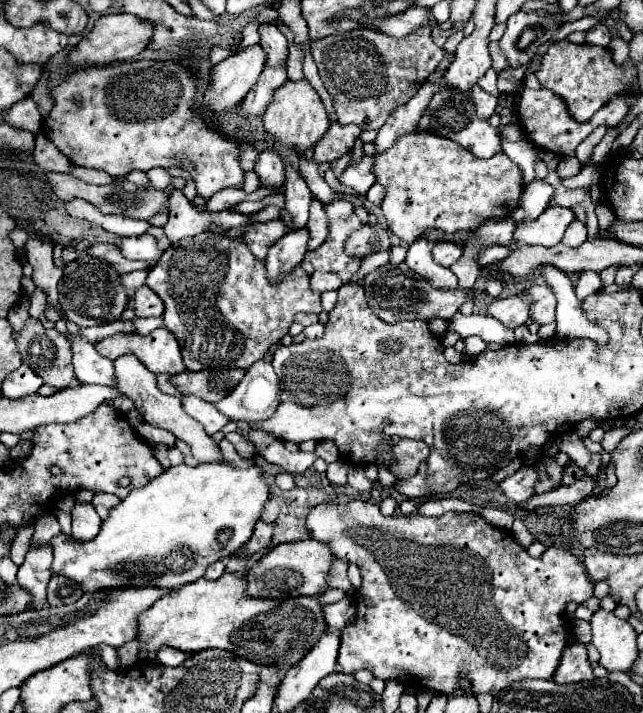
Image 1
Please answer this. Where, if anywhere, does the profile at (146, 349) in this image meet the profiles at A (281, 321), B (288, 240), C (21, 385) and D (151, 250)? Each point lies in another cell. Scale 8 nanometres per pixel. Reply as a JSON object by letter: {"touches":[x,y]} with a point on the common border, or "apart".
{"A":{"touches":[178,344]},"B":"apart","C":"apart","D":"apart"}

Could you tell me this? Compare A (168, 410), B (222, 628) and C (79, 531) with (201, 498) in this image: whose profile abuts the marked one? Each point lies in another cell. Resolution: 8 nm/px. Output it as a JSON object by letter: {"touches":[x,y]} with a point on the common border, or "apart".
{"A":{"touches":[210,462]},"B":{"touches":[186,584]},"C":{"touches":[91,538]}}

